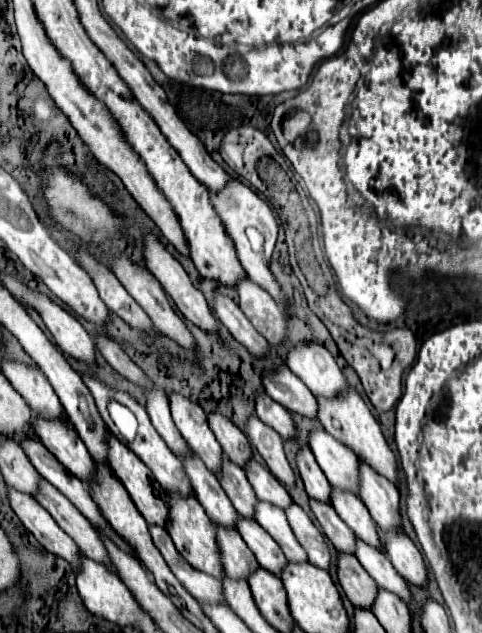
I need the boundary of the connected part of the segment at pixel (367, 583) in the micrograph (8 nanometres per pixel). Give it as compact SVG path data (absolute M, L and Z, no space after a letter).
M340 554L338 558L338 580L342 590L346 592L348 600L356 608L370 610L370 604L374 604L374 592L378 592L378 586L374 588L374 580L368 576L368 572L358 564L358 560L350 554Z

